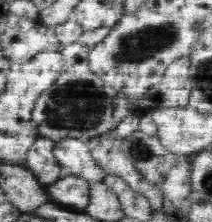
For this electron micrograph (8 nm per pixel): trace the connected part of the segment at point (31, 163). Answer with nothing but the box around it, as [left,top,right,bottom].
[24,136,62,186]

